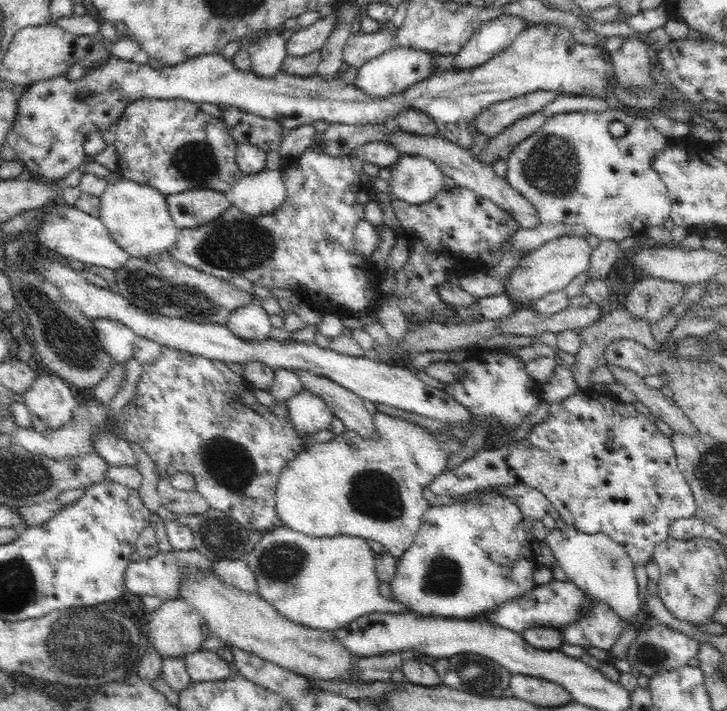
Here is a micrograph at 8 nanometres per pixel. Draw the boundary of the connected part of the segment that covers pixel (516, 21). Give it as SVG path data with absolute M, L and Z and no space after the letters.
M508 14L498 15L495 19L487 20L474 32L464 48L454 55L453 68L470 70L494 58L504 48L529 27L529 23L519 16Z

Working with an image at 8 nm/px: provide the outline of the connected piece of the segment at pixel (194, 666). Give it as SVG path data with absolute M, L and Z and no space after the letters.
M201 648L194 653L186 655L184 662L192 682L222 680L238 675L238 672L231 671L232 664L222 660L217 655L217 652Z

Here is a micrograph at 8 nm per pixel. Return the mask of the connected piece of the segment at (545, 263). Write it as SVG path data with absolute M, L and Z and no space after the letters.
M564 235L545 242L538 249L530 251L521 259L518 268L506 278L503 285L508 297L516 302L532 302L545 294L565 289L572 280L584 277L592 256L594 240L578 235Z

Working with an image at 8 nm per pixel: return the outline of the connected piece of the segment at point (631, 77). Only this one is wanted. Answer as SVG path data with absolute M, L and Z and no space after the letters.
M624 38L622 46L610 54L616 81L626 89L653 87L650 55L647 45L640 38Z

